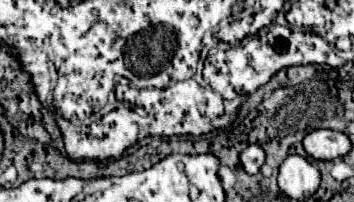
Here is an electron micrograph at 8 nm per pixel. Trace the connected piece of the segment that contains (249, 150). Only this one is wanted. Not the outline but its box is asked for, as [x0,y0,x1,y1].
[241,144,265,174]

